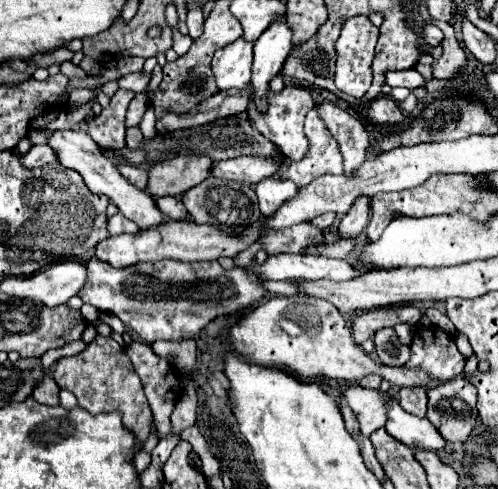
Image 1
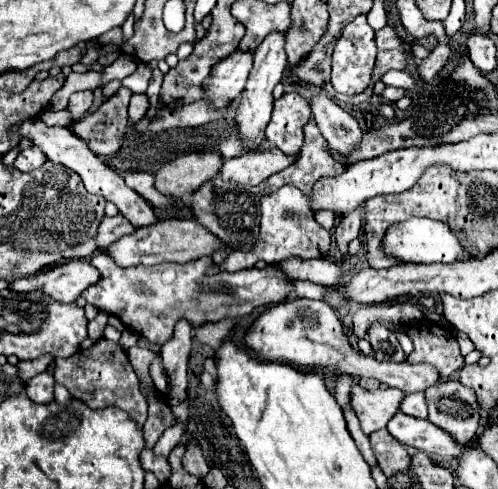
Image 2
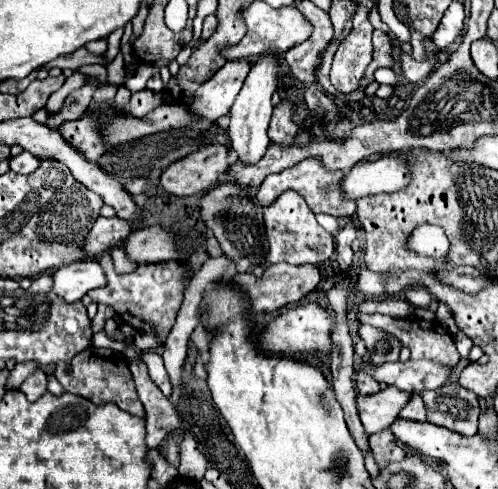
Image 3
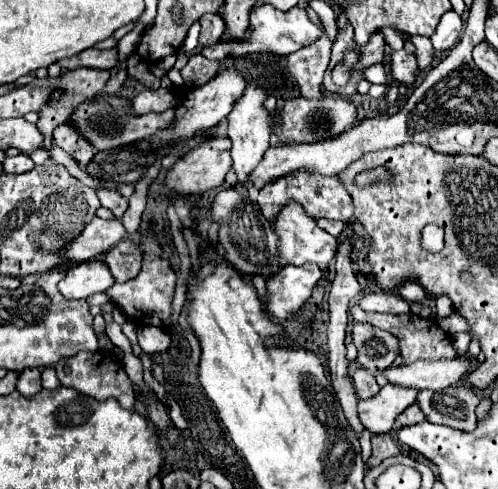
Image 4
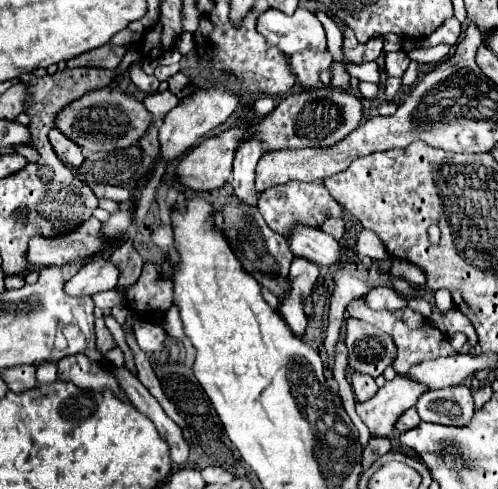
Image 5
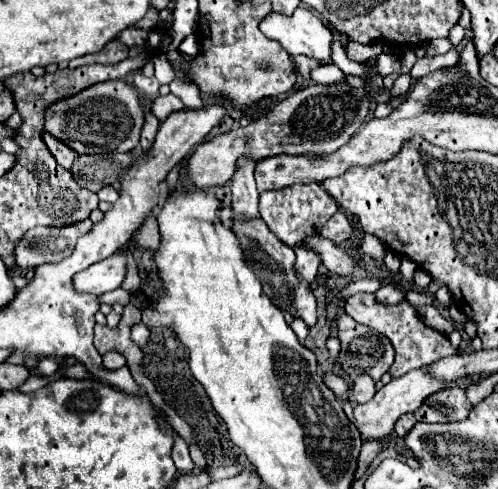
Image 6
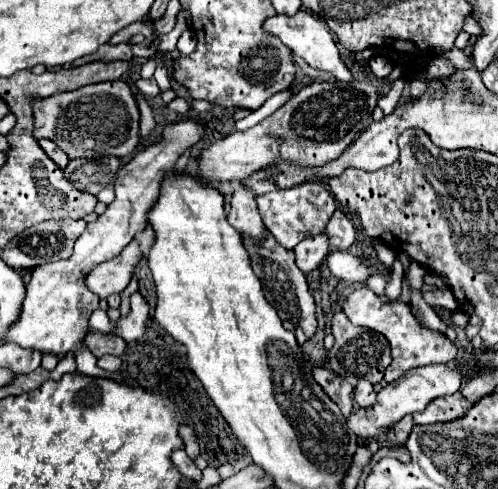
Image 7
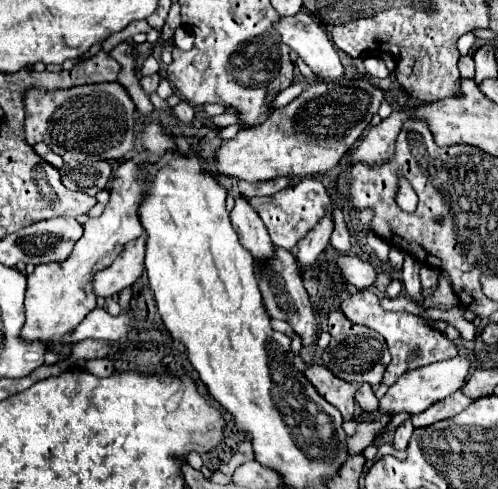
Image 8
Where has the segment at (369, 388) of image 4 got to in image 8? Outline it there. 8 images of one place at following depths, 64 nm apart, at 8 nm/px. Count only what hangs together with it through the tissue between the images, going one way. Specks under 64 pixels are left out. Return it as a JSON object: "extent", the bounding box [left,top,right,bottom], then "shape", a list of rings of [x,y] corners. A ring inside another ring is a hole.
{"extent":[356,384,378,412],"shape":[[[360,384],[356,392],[356,402],[364,412],[374,412],[378,408],[378,398],[374,396],[374,390],[370,384]]]}

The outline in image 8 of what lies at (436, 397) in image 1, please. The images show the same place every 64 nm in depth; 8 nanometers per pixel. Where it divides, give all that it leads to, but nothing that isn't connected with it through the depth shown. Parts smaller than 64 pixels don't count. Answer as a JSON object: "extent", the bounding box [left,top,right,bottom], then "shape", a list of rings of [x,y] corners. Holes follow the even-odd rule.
{"extent":[412,390,472,428],"shape":[[[462,390],[460,392],[454,392],[452,396],[436,402],[436,404],[432,404],[432,408],[428,408],[428,410],[424,410],[420,414],[414,414],[412,416],[412,424],[414,424],[414,428],[424,428],[424,426],[430,426],[434,422],[452,418],[452,416],[460,414],[470,402],[472,400],[468,396],[464,396]]]}

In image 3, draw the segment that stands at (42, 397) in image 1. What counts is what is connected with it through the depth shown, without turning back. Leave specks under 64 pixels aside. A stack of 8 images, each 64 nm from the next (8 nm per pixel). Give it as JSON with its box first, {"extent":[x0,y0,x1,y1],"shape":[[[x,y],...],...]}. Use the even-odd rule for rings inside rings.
{"extent":[20,368,46,402],"shape":[[[40,368],[34,370],[34,374],[30,374],[30,376],[22,382],[20,390],[26,394],[26,398],[28,398],[30,402],[38,400],[38,398],[46,392],[46,374],[44,374]]]}

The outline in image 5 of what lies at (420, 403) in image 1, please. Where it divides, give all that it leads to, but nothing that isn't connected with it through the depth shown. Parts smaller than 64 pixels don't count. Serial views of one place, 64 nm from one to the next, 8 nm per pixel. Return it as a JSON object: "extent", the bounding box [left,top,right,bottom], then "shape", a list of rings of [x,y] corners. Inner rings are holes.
{"extent":[396,408,420,434],"shape":[[[410,408],[408,412],[404,412],[404,414],[398,418],[396,430],[402,434],[402,432],[406,432],[406,430],[410,430],[410,428],[416,428],[418,424],[420,424],[420,416],[418,416],[416,408]]]}

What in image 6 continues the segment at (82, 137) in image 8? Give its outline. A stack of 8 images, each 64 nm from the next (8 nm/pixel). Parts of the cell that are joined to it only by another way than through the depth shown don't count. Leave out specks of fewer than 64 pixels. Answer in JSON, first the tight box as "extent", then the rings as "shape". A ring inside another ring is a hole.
{"extent":[42,80,144,154],"shape":[[[110,80],[110,82],[100,82],[90,88],[80,90],[74,96],[62,98],[60,102],[54,102],[46,108],[44,116],[44,128],[42,132],[48,132],[68,144],[78,154],[102,154],[102,152],[132,152],[138,142],[140,142],[140,130],[144,124],[144,110],[136,94],[132,94],[132,86],[126,84],[124,80]]]}

